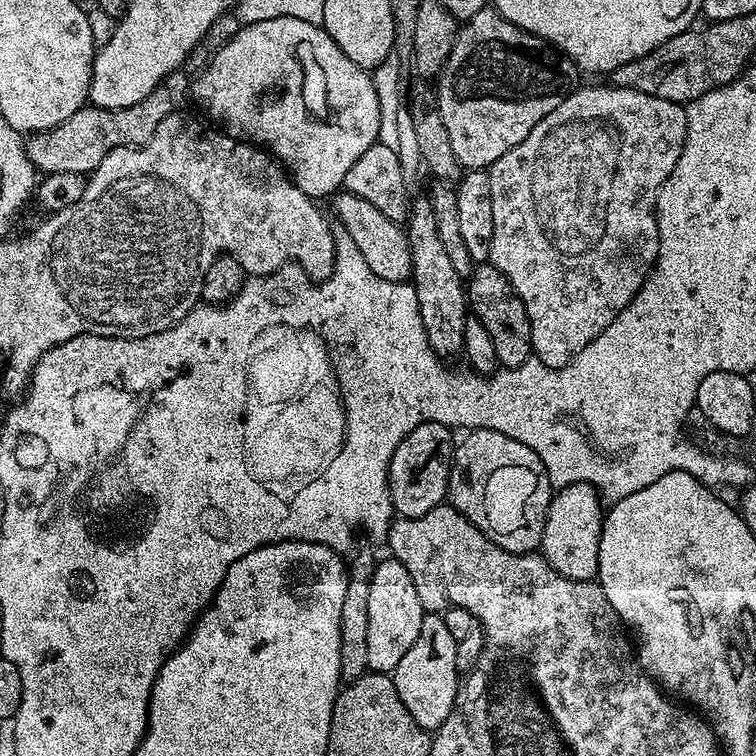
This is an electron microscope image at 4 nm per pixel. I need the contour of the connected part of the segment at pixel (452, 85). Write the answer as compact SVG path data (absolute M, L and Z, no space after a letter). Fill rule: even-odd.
M485 6L478 14L463 21L456 34L454 50L450 50L450 58L434 84L436 108L442 114L446 134L450 134L450 147L461 169L486 170L498 162L506 150L514 150L514 146L518 146L518 142L522 142L550 110L562 106L564 99L581 83L580 79L582 73L569 56L542 38L504 20L491 6Z

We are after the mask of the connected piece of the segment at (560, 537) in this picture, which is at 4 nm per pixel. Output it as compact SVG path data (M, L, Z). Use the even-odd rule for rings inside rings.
M571 484L553 495L540 548L545 560L566 578L596 580L600 531L604 525L605 509L600 509L601 493L590 484Z

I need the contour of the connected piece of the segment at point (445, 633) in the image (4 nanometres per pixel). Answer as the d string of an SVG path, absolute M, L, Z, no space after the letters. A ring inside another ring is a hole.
M425 615L414 646L406 650L402 662L398 662L396 671L391 673L398 698L402 698L402 706L410 710L410 718L414 718L418 726L435 730L442 726L442 722L446 722L446 718L450 718L450 710L462 679L462 673L456 668L456 641L450 635L443 615Z

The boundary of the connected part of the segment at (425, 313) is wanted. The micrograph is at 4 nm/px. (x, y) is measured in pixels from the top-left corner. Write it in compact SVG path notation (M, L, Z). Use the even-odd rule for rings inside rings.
M421 194L411 201L406 231L412 255L410 283L418 294L418 306L422 314L422 326L426 330L426 338L437 356L459 357L464 351L466 318L470 314L466 280L454 271L454 265L446 255L442 241L438 239L438 226L434 223L434 206L430 206L427 195Z

